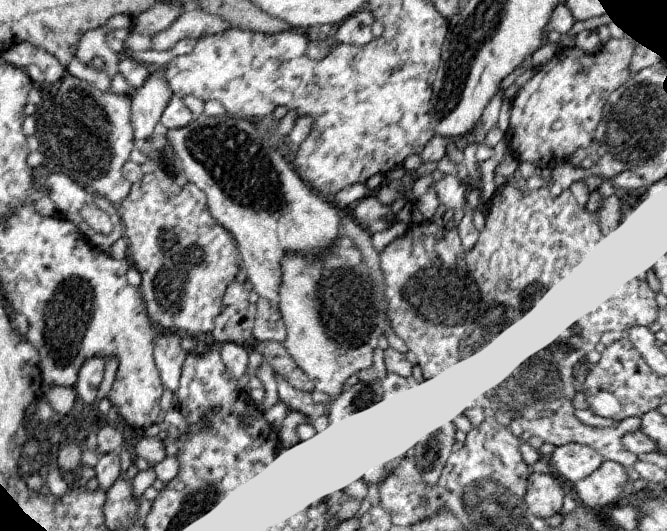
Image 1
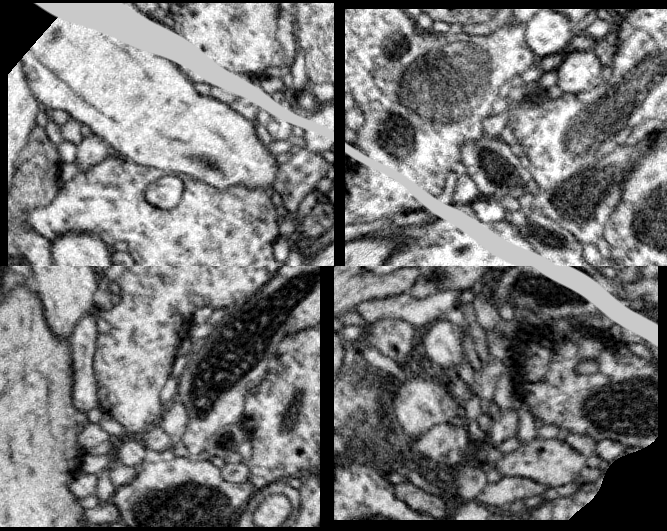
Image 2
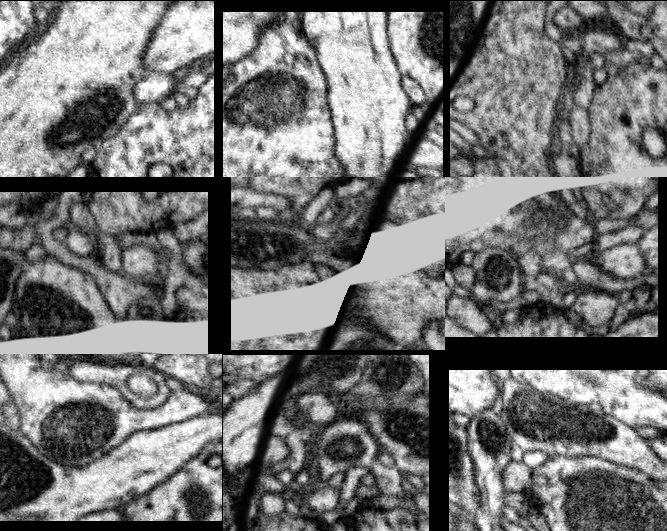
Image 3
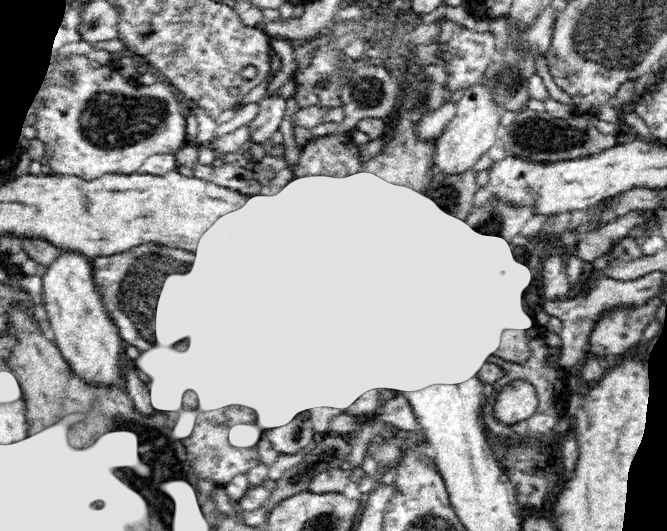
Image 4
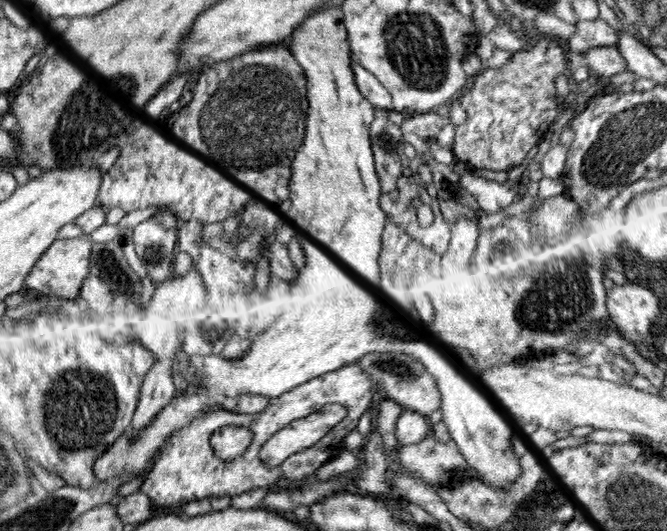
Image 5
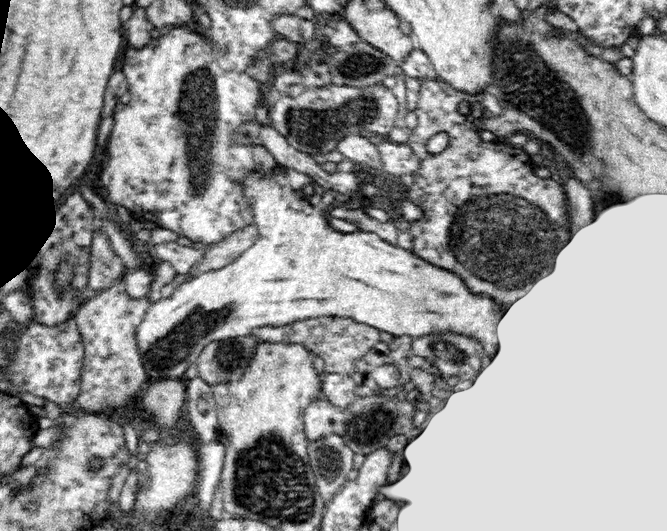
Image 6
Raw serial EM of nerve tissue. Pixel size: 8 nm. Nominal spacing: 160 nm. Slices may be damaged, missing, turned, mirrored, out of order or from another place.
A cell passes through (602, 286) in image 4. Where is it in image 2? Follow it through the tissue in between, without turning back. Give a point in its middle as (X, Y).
(548, 461)

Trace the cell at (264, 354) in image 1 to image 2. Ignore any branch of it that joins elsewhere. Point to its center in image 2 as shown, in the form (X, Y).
(463, 273)

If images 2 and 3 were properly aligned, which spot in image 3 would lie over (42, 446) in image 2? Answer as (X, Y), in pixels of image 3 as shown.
(26, 157)

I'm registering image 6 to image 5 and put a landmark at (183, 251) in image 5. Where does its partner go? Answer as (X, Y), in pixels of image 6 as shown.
(368, 137)

